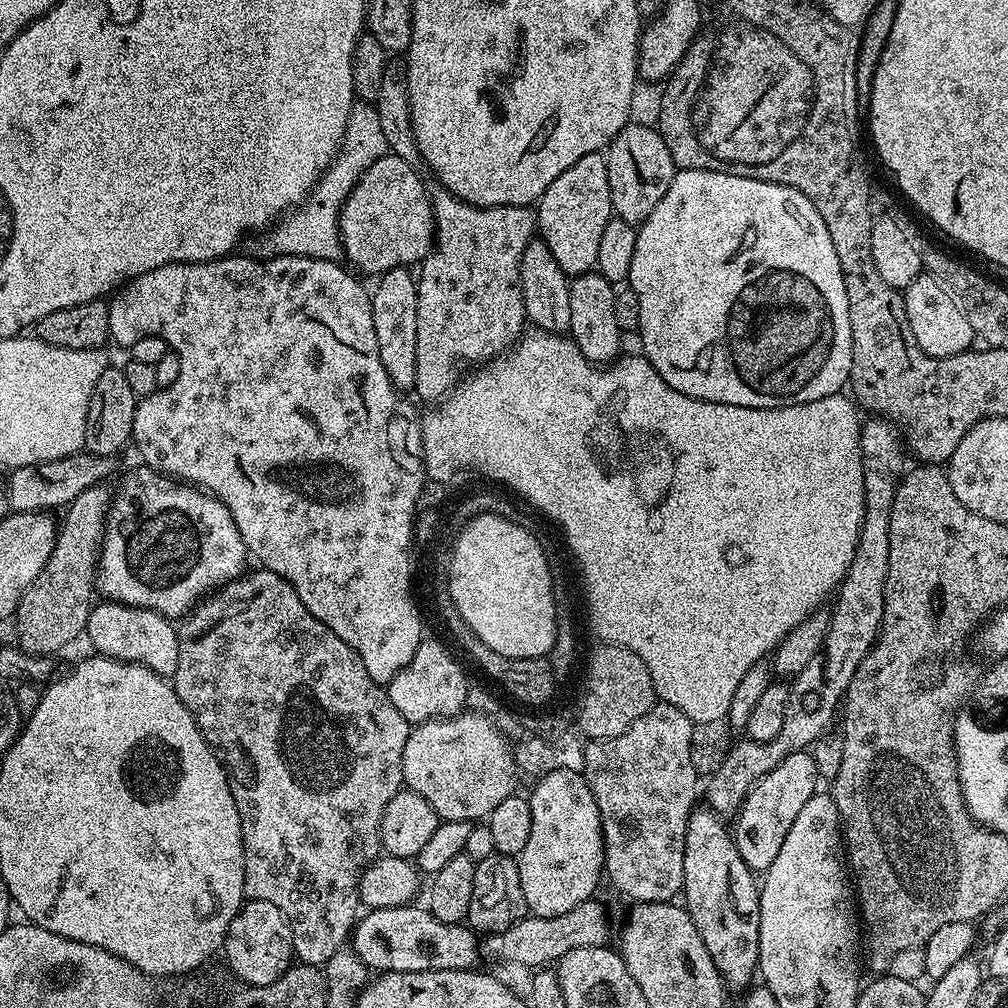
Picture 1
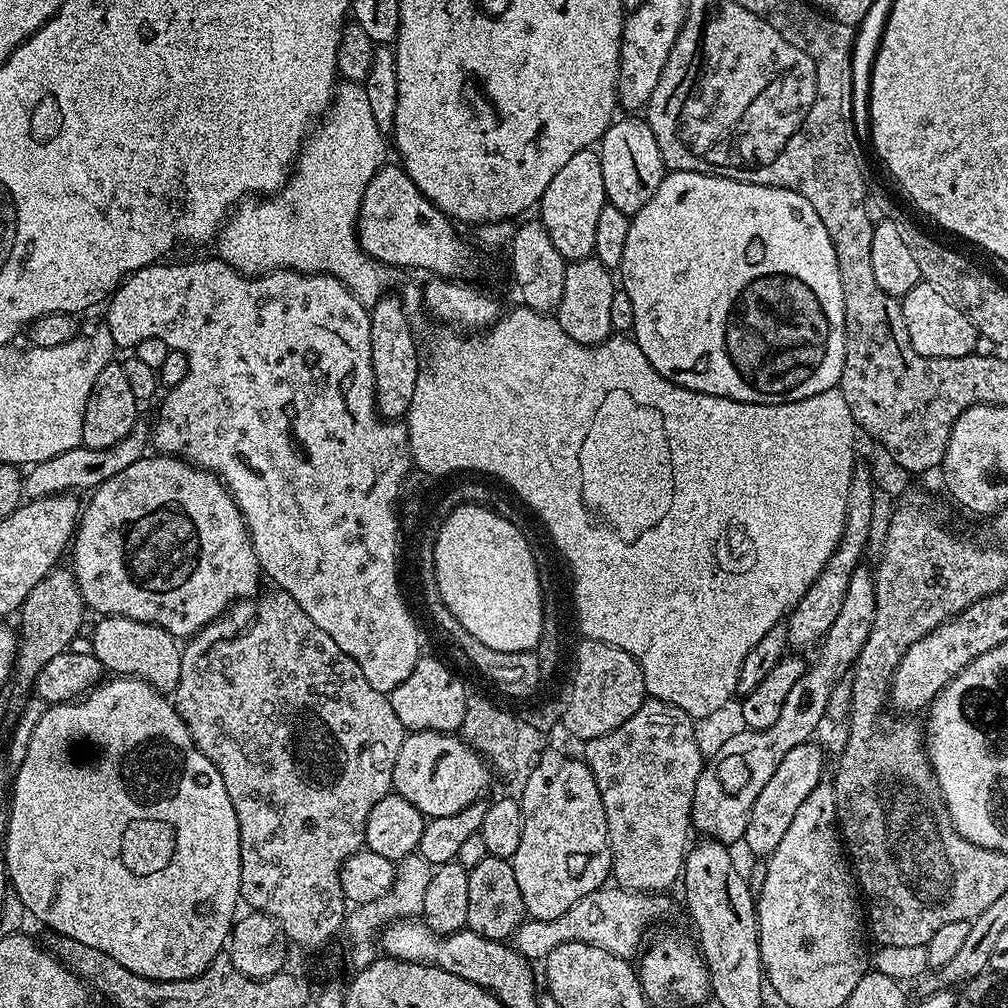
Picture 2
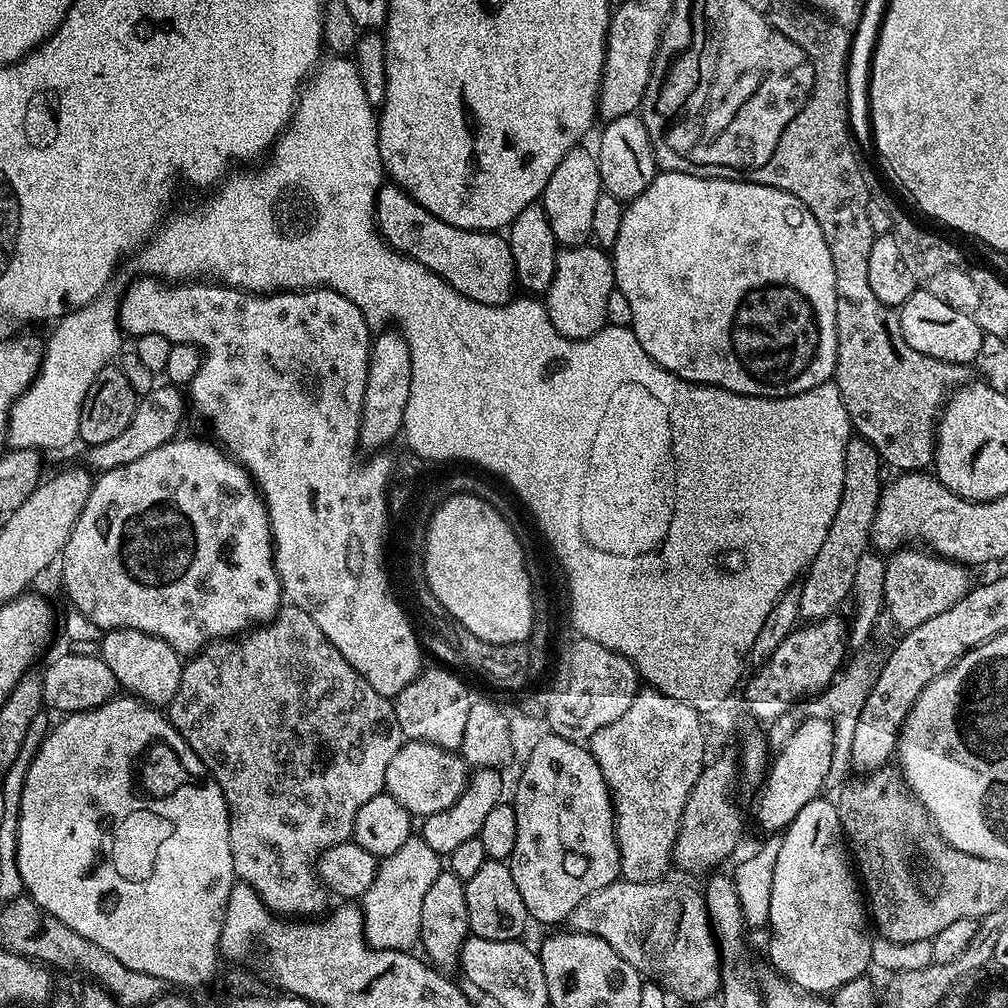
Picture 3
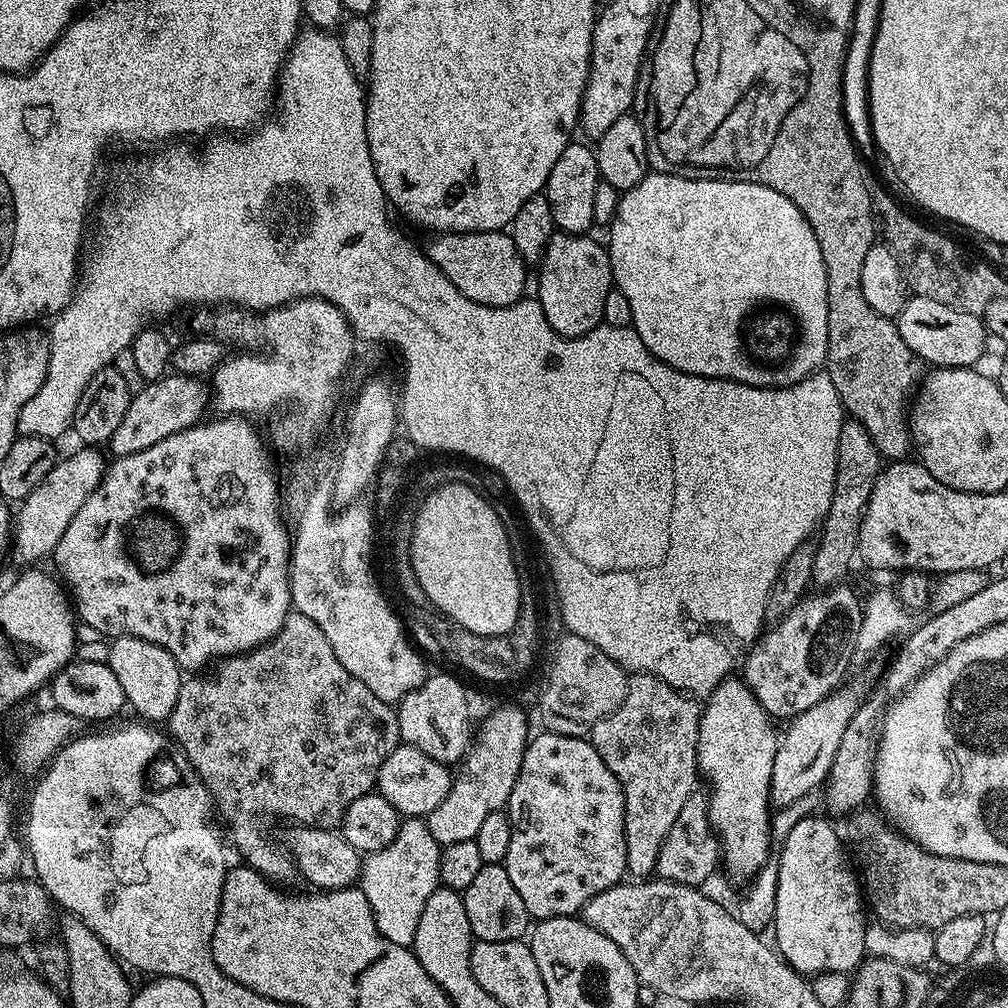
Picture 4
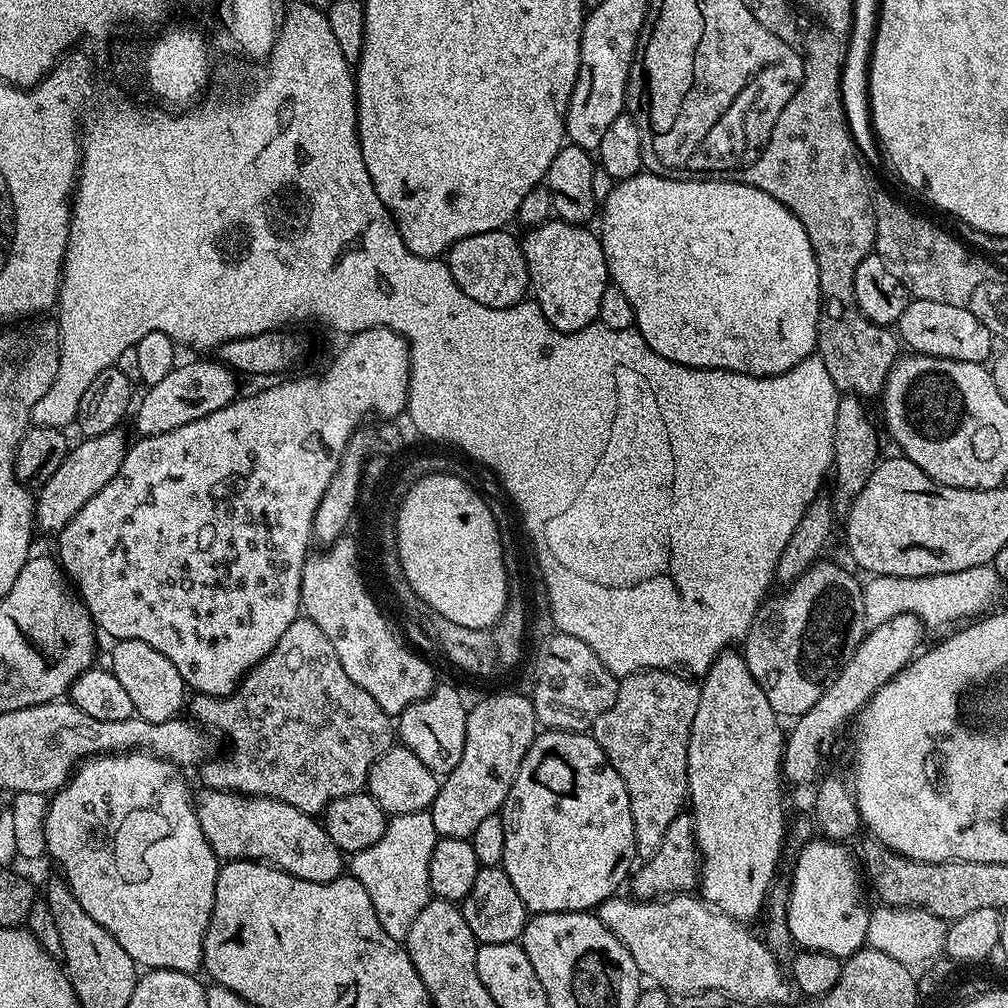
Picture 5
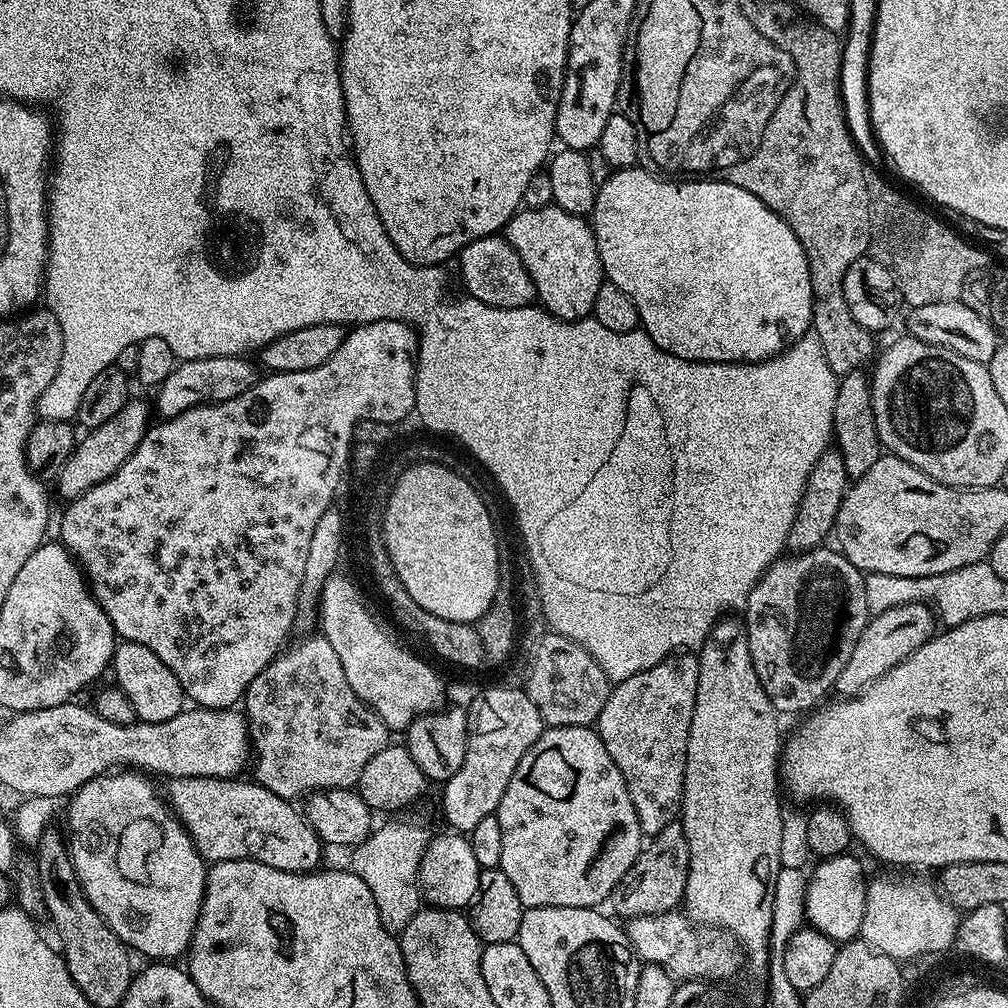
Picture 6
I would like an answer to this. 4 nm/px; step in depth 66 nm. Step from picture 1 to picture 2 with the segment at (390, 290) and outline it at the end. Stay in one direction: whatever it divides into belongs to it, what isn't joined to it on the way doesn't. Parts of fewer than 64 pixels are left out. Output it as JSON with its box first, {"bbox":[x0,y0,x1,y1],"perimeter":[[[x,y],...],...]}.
{"bbox":[370,294,422,421],"perimeter":[[[393,294],[380,297],[370,308],[370,358],[374,366],[376,410],[386,420],[403,421],[414,398],[414,386],[418,386],[418,374],[422,367],[422,352],[416,349],[416,336],[408,321],[404,304]]]}

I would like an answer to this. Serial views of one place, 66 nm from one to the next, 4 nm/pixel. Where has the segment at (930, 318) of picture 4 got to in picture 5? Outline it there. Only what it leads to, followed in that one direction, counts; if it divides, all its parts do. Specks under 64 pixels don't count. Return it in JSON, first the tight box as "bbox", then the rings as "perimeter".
{"bbox":[894,298,994,364],"perimeter":[[[912,298],[909,299],[906,310],[902,310],[900,319],[896,321],[894,328],[899,339],[907,347],[909,344],[909,349],[912,352],[984,364],[993,355],[992,343],[994,343],[994,337],[991,327],[987,323],[984,325],[971,312],[972,310],[968,306],[959,308],[958,306],[950,306],[946,302],[926,302]]]}

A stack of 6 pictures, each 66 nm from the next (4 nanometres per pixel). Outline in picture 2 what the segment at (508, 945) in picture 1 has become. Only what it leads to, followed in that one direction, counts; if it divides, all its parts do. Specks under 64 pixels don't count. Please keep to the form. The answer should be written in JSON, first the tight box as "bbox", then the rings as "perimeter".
{"bbox":[514,886,672,962],"perimeter":[[[605,886],[586,894],[586,898],[578,898],[578,902],[574,902],[574,906],[570,906],[570,910],[558,918],[525,919],[516,931],[514,947],[529,962],[540,962],[566,942],[586,942],[631,961],[645,943],[644,931],[671,910],[672,904],[668,898],[664,894],[628,892],[619,886]]]}

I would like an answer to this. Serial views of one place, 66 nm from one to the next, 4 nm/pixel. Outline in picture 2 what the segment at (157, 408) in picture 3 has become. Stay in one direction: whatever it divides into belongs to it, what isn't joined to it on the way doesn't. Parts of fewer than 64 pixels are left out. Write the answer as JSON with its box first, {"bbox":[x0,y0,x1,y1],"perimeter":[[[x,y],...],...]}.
{"bbox":[23,426,149,500],"perimeter":[[[137,426],[132,429],[130,434],[126,434],[126,438],[122,438],[122,442],[114,442],[114,446],[109,448],[94,450],[81,446],[74,450],[66,450],[54,458],[31,465],[23,473],[23,495],[28,500],[37,500],[43,496],[53,496],[59,492],[75,493],[80,490],[76,488],[95,490],[102,482],[114,478],[114,474],[118,474],[118,470],[126,470],[126,466],[138,462],[141,456],[145,455],[149,444],[149,429]]]}

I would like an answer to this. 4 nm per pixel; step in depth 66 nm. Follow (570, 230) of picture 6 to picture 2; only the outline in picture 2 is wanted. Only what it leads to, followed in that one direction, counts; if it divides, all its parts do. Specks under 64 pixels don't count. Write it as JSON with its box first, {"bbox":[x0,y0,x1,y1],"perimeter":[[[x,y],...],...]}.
{"bbox":[554,255,618,345],"perimeter":[[[595,255],[584,260],[573,260],[566,263],[566,286],[562,286],[562,302],[556,308],[554,319],[579,344],[598,345],[613,335],[610,322],[610,305],[618,290],[613,269],[602,266]]]}

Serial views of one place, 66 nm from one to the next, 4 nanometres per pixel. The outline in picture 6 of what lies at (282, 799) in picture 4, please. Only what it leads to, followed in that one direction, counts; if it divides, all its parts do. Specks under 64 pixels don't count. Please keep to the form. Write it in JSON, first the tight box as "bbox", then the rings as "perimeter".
{"bbox":[242,635,390,801],"perimeter":[[[315,635],[298,641],[293,648],[285,647],[279,656],[275,656],[266,670],[250,682],[242,701],[250,748],[254,753],[254,768],[256,764],[255,783],[284,800],[295,801],[296,796],[303,797],[325,788],[355,789],[362,770],[366,770],[366,762],[390,743],[390,730],[382,718],[378,718],[374,709],[366,706],[366,702],[350,690],[350,682],[346,682],[346,674],[342,670],[342,662],[338,662],[334,646],[330,646],[324,635]]]}

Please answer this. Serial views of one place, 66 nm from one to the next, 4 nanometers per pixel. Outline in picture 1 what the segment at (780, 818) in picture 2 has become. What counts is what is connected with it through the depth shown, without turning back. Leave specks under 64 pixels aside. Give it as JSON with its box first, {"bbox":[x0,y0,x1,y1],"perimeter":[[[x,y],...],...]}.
{"bbox":[734,750,818,873],"perimeter":[[[808,750],[790,754],[779,766],[770,770],[770,774],[757,780],[735,817],[734,839],[746,866],[753,873],[767,872],[770,862],[778,858],[778,850],[782,850],[782,842],[786,842],[786,834],[790,834],[794,818],[798,818],[802,806],[806,806],[818,790],[816,760],[812,754]]]}

